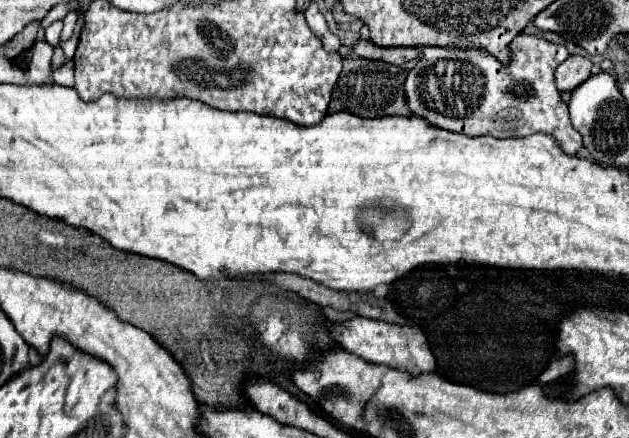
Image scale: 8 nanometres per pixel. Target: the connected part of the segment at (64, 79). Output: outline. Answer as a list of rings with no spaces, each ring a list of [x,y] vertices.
[[[66,60],[64,66],[60,66],[58,70],[54,70],[54,82],[60,86],[72,86],[74,84],[74,64],[72,60]]]

